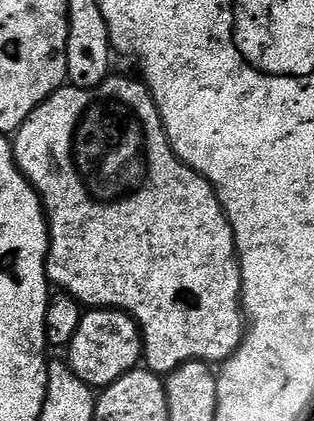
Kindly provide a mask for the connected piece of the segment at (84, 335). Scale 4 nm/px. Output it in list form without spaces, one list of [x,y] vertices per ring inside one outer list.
[[[89,309],[81,317],[66,352],[67,365],[83,382],[93,388],[103,388],[137,369],[142,358],[142,339],[136,323],[124,311]]]

